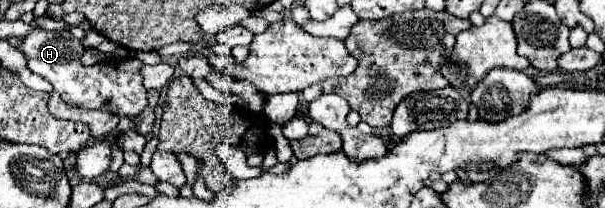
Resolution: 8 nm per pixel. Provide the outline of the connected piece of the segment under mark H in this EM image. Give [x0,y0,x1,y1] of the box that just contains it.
[18,29,148,117]

